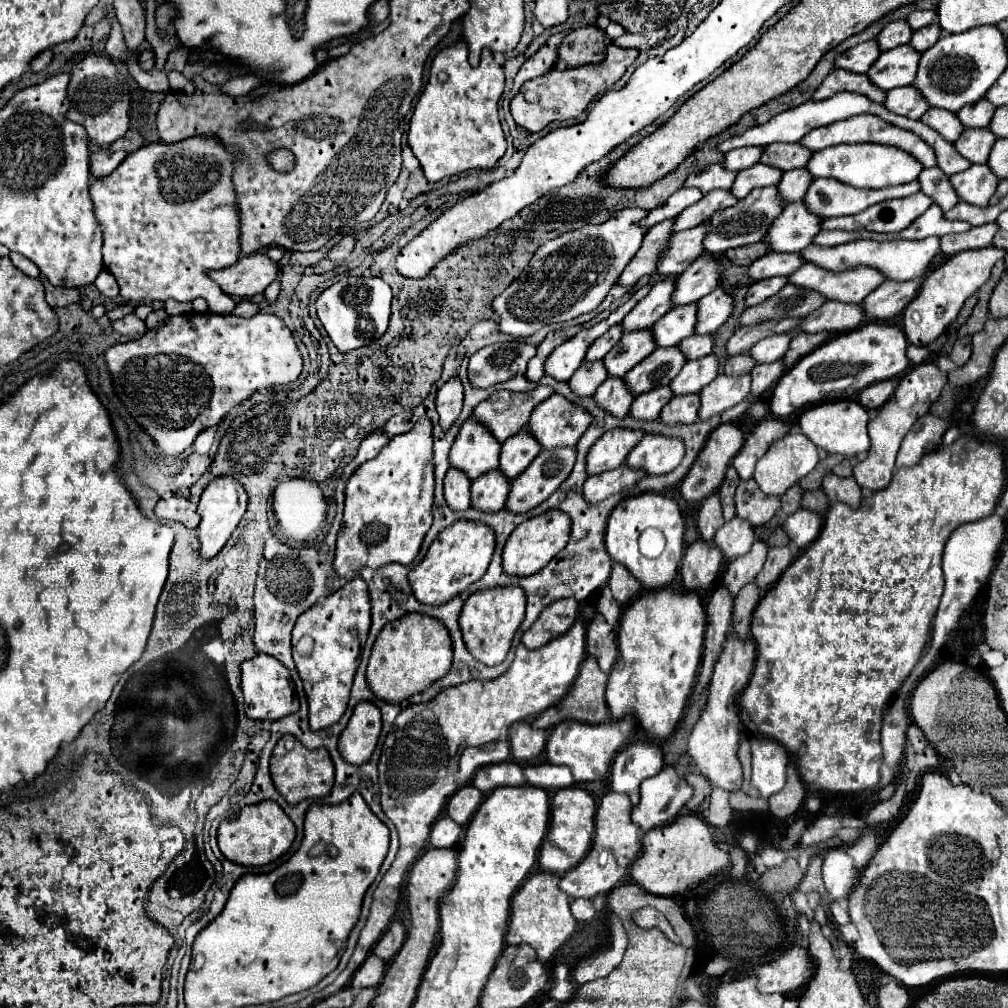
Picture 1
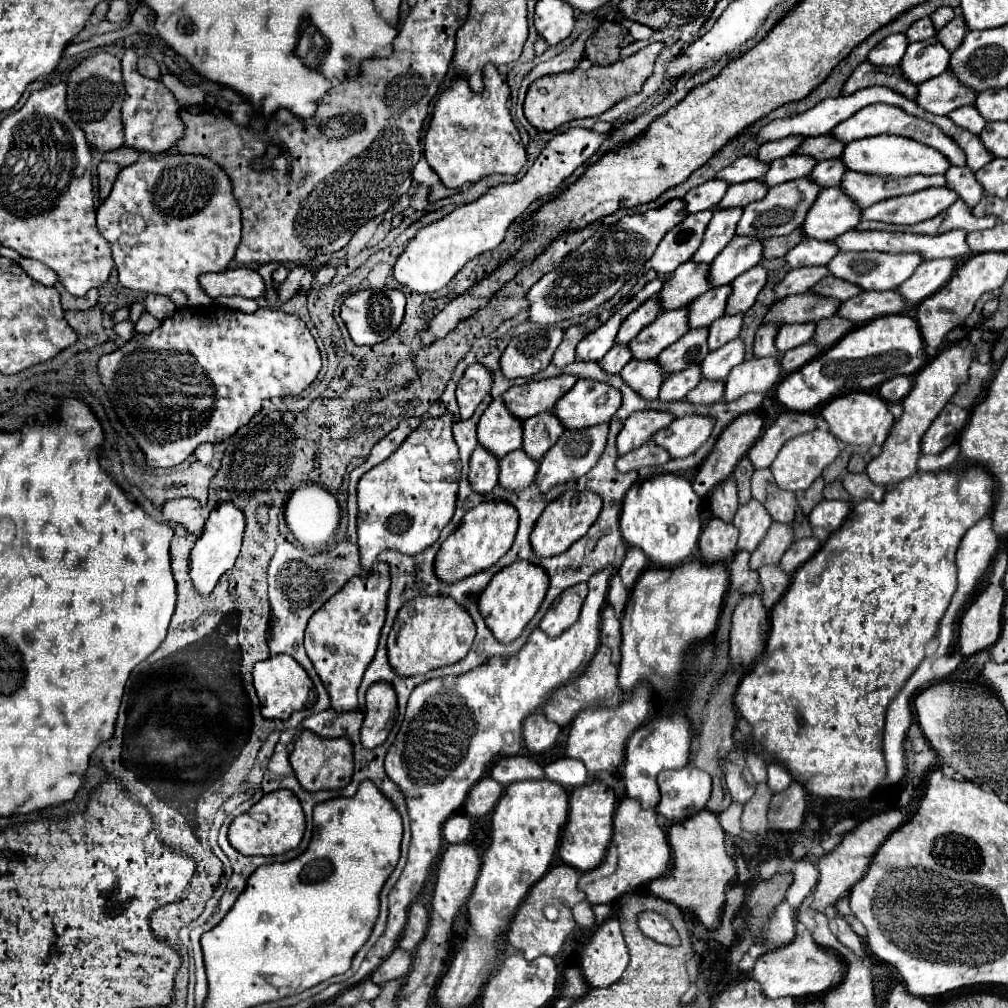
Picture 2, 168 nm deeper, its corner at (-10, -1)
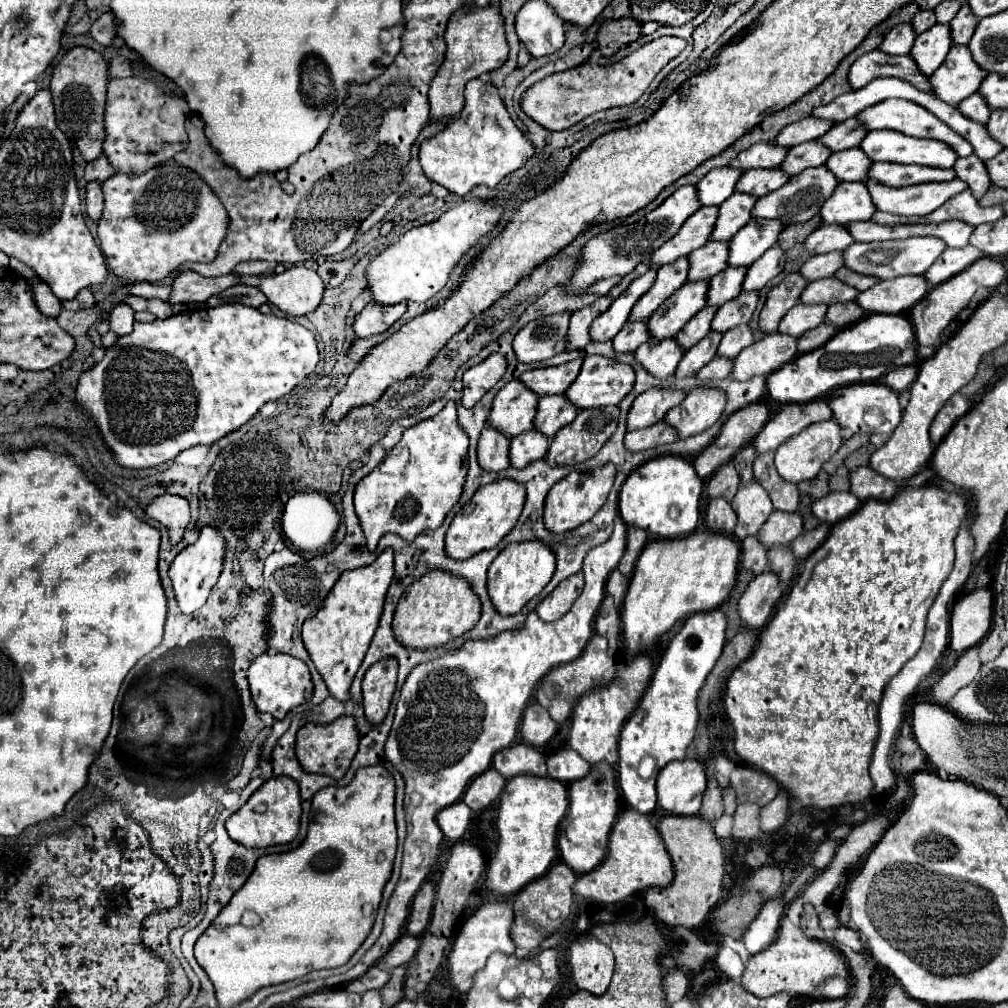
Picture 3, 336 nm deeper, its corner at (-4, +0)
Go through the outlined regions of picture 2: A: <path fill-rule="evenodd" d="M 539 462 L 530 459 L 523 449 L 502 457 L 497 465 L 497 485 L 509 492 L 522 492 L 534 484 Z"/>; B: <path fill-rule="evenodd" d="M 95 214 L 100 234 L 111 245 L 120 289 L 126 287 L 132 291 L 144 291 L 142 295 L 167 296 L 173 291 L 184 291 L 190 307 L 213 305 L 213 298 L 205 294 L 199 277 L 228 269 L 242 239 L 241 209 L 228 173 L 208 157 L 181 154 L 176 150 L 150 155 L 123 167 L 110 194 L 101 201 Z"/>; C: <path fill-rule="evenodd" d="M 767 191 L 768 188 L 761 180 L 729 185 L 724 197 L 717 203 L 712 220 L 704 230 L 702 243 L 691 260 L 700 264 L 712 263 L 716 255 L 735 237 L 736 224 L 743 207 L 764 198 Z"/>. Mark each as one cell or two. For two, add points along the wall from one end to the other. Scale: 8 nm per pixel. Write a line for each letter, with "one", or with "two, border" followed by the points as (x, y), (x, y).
A: one
B: one
C: two, border (742, 208), (731, 207), (715, 210)

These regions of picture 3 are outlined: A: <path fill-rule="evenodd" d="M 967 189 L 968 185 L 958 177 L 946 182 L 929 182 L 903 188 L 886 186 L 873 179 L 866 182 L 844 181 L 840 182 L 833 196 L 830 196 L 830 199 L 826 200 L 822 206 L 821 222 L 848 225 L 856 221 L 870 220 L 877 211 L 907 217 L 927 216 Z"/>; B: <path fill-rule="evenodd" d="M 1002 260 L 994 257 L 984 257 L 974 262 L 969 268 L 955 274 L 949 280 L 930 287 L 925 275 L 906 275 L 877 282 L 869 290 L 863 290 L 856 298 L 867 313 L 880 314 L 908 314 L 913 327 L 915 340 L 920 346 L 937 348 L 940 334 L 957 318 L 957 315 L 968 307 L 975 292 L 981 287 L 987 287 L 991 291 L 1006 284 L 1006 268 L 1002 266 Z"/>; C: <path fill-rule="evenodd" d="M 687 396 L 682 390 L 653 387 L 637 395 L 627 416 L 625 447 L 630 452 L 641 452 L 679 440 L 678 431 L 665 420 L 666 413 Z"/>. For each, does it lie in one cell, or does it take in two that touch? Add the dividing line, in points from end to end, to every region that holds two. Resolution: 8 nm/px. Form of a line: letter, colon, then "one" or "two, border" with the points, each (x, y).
A: two, border (866, 182), (869, 196), (877, 210)
B: two, border (931, 287), (919, 300), (906, 312)
C: two, border (664, 419), (660, 419), (652, 425), (627, 430)

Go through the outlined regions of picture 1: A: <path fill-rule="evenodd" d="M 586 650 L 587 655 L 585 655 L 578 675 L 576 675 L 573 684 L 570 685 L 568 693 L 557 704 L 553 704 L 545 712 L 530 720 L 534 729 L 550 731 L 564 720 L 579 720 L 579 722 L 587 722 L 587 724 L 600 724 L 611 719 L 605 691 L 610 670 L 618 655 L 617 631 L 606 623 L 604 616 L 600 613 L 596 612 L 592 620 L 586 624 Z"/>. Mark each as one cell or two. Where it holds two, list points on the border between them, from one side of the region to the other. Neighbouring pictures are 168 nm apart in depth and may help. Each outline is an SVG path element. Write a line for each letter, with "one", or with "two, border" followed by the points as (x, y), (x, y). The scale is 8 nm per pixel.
A: two, border (587, 654), (589, 653), (597, 661), (597, 665), (608, 673)

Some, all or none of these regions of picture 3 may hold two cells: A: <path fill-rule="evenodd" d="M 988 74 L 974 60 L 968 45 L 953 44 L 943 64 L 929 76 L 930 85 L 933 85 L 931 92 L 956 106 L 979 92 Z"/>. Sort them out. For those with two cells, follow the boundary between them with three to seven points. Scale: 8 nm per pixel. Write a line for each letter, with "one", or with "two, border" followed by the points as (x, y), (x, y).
A: one

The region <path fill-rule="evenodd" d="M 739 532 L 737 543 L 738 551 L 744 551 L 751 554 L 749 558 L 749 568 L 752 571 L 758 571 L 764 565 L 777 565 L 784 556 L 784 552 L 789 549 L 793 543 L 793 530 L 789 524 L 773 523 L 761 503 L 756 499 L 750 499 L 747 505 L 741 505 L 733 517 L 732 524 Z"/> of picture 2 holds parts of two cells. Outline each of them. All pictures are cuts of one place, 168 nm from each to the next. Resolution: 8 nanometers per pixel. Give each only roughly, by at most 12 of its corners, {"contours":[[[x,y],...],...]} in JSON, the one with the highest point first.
{"contours":[[[756,499],[739,506],[731,524],[738,551],[752,554],[772,522]],[[772,522],[749,568],[777,565],[793,543],[789,524]]]}

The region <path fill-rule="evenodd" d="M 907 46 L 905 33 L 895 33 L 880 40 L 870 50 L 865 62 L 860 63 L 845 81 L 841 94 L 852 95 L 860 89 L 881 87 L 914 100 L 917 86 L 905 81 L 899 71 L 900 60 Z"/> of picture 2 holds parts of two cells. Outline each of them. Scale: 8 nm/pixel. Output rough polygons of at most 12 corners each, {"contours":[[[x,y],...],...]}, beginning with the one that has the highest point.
{"contours":[[[905,33],[888,35],[865,62],[899,66],[908,41]],[[860,63],[841,94],[860,89],[892,89],[911,100],[917,86],[901,77],[899,66],[881,68]]]}

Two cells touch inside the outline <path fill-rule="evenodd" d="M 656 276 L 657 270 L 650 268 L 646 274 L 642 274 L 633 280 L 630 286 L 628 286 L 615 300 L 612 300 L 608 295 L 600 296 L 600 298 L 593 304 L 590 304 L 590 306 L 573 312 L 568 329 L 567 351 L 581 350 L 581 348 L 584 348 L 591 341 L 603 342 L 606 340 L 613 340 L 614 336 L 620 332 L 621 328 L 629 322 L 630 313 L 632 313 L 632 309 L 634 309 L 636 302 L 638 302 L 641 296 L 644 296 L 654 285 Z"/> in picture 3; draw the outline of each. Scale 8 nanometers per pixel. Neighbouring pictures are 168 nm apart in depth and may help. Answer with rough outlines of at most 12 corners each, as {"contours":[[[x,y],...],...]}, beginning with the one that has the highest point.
{"contours":[[[657,270],[633,280],[593,320],[591,341],[613,340],[636,302],[654,285]],[[610,296],[572,313],[567,351],[591,342],[593,320],[612,304]]]}

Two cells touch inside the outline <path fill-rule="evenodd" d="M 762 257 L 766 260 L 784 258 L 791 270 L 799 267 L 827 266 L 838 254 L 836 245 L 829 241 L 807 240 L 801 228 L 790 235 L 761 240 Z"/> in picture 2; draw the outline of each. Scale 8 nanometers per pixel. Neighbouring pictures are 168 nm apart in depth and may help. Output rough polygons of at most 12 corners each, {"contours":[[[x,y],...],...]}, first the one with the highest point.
{"contours":[[[801,228],[790,235],[761,240],[762,257],[784,258],[803,238]],[[801,239],[784,254],[791,270],[827,266],[839,252],[829,241]]]}

